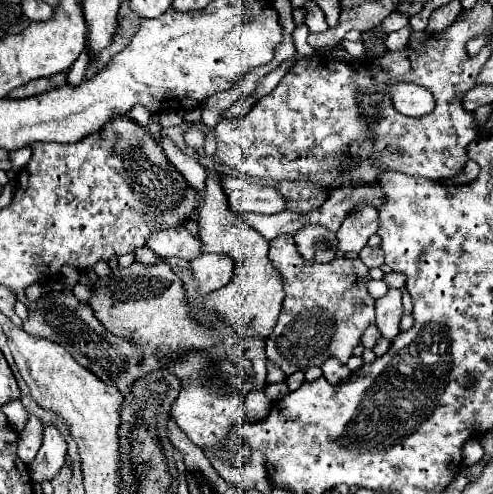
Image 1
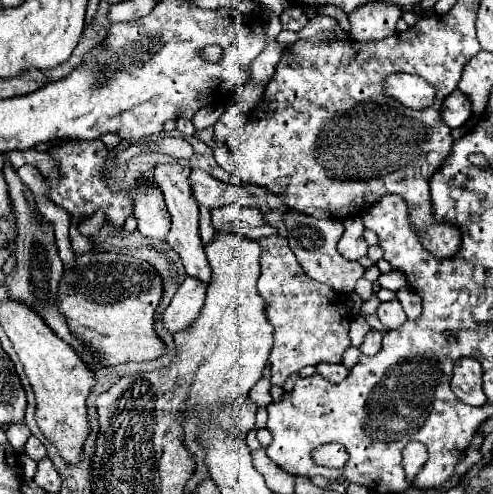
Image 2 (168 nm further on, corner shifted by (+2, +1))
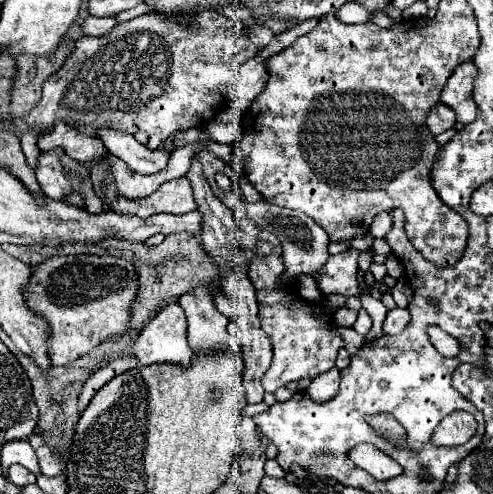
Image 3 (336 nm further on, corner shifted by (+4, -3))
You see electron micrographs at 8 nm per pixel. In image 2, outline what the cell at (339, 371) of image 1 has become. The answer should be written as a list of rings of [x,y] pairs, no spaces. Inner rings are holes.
[[[317,364],[317,366],[315,366],[315,372],[317,372],[319,376],[323,376],[325,380],[333,382],[333,384],[345,380],[347,374],[349,374],[349,370],[347,370],[343,364]]]

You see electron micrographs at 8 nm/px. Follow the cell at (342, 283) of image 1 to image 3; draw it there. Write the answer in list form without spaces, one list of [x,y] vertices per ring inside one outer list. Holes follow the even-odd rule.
[[[255,252],[249,266],[249,278],[257,288],[261,328],[265,330],[265,334],[269,334],[273,346],[273,360],[263,376],[265,392],[275,392],[277,388],[293,380],[313,378],[321,372],[331,370],[335,366],[337,352],[345,346],[339,332],[331,330],[331,316],[323,308],[315,314],[313,308],[317,304],[301,298],[295,286],[289,280],[283,280],[283,270],[285,268],[281,264],[281,256],[277,254]]]

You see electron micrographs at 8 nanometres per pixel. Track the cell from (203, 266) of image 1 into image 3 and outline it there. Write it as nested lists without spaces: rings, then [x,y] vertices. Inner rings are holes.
[[[179,302],[167,304],[141,332],[135,342],[135,356],[139,364],[173,362],[187,366],[193,350],[187,342],[187,318]]]

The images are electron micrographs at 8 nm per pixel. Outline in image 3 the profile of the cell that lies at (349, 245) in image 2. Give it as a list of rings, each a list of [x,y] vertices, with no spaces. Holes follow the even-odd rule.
[[[347,248],[339,254],[329,256],[327,264],[317,272],[317,284],[323,294],[345,294],[359,296],[359,280],[357,280],[357,258],[363,252],[357,248]]]

